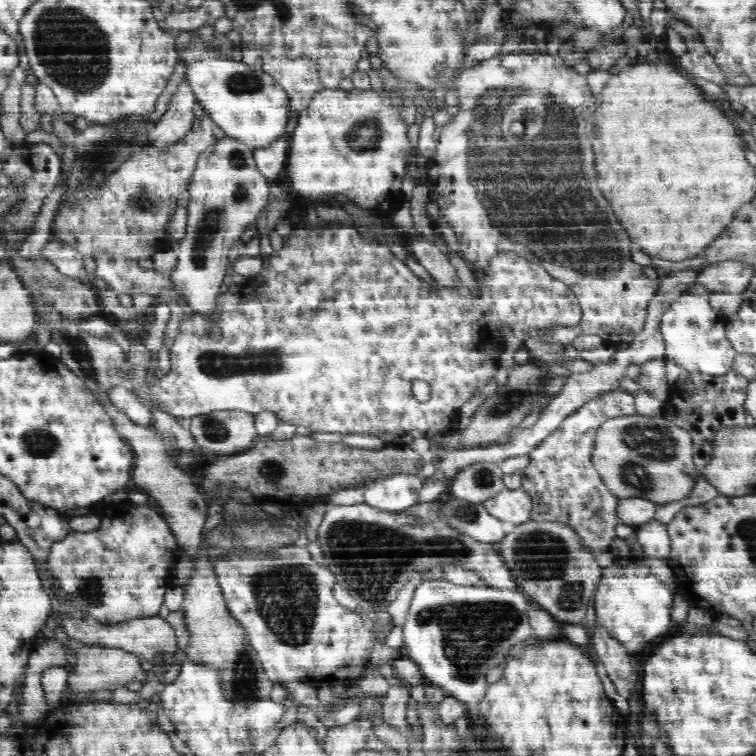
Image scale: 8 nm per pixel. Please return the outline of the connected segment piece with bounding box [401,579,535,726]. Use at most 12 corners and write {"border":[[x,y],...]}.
{"border":[[416,586],[401,656],[482,725],[486,676],[533,636],[521,590]]}

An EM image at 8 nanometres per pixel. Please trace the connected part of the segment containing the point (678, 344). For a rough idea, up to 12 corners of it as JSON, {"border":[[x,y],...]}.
{"border":[[682,292],[661,320],[665,356],[688,372],[732,370],[727,317]]}

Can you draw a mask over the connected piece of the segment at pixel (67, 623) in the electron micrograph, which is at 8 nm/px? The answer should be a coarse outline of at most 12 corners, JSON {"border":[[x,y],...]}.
{"border":[[60,612],[68,638],[149,661],[178,650],[158,615],[120,623]]}

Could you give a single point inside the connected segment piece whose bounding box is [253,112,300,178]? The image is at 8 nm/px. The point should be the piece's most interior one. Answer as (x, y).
(270, 160)

